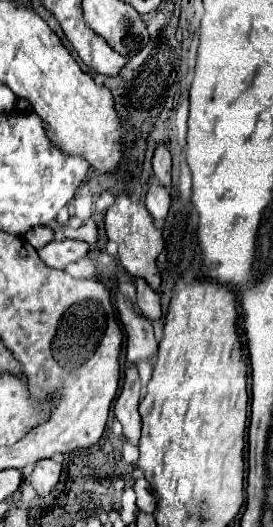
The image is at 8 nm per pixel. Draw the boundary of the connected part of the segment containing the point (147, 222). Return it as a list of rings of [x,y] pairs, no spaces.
[[[118,195],[114,205],[106,211],[104,217],[106,223],[106,235],[110,241],[118,243],[118,255],[120,255],[120,263],[122,267],[134,275],[134,277],[142,277],[136,279],[136,287],[138,287],[138,307],[142,309],[142,315],[150,321],[156,321],[162,317],[162,309],[160,309],[160,297],[156,295],[156,289],[160,287],[160,273],[156,267],[156,259],[164,247],[162,241],[162,231],[154,225],[154,219],[150,217],[150,213],[146,211],[146,207],[142,203],[132,203],[132,199],[128,195]]]

